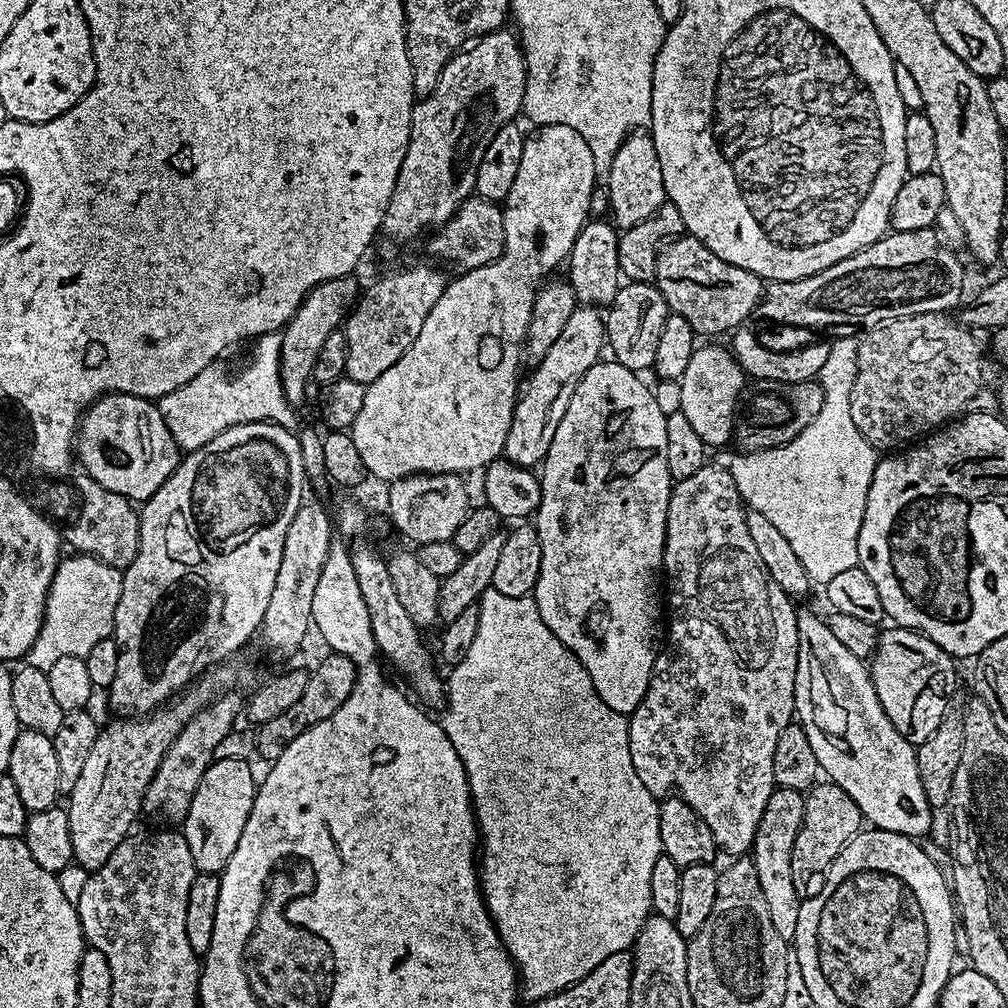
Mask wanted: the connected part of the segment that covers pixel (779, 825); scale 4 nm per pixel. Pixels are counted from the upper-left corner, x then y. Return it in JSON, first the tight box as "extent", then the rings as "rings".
{"extent":[750,788,805,942],"rings":[[[773,788],[770,802],[766,802],[766,810],[762,810],[750,849],[754,870],[758,870],[758,882],[762,886],[762,898],[766,898],[766,910],[770,910],[770,922],[774,922],[774,930],[778,930],[780,937],[789,942],[796,938],[802,899],[798,890],[794,890],[792,855],[794,838],[798,838],[798,830],[804,824],[804,797],[805,793],[798,790]]]}

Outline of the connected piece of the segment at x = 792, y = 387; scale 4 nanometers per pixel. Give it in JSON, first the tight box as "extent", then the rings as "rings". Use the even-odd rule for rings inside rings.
{"extent":[734,380,824,452],"rings":[[[757,380],[745,387],[740,394],[734,425],[734,444],[740,452],[760,452],[764,448],[781,448],[788,444],[822,410],[824,391],[816,380],[806,382],[778,382],[777,380]]]}

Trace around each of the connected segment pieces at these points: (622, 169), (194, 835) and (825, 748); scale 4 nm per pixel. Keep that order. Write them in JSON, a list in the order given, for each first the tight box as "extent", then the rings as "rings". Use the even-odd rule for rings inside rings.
[{"extent":[606,134,666,230],"rings":[[[633,134],[622,142],[622,146],[614,154],[610,170],[606,173],[606,185],[610,216],[615,227],[620,230],[638,226],[638,222],[646,222],[646,218],[650,218],[650,214],[654,214],[658,206],[666,203],[662,166],[658,162],[651,135]]]},{"extent":[182,760,258,873],"rings":[[[213,760],[198,782],[188,815],[182,823],[182,831],[201,873],[223,872],[230,862],[230,854],[234,854],[234,846],[238,846],[238,838],[242,838],[242,830],[246,826],[246,818],[250,818],[258,787],[257,777],[251,776],[250,767],[246,760]]]},{"extent":[794,611,934,839],"rings":[[[797,611],[798,626],[798,662],[794,678],[794,698],[796,699],[795,719],[806,730],[806,738],[810,738],[810,747],[814,750],[814,758],[818,758],[820,772],[831,783],[842,786],[850,798],[858,806],[863,819],[873,827],[884,829],[890,833],[900,833],[919,839],[929,832],[934,820],[932,803],[922,790],[922,782],[918,778],[918,762],[916,748],[886,718],[886,710],[882,710],[882,702],[878,702],[878,694],[872,685],[872,674],[869,665],[860,660],[830,630],[827,619],[815,616],[812,612]]]}]

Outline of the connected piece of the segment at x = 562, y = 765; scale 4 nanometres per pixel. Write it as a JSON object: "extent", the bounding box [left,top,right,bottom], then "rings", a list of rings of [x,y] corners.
{"extent":[442,587,662,1002],"rings":[[[490,587],[480,595],[478,603],[480,605],[478,634],[474,634],[474,642],[471,644],[466,658],[462,658],[462,662],[451,665],[449,672],[452,673],[446,676],[446,707],[442,712],[442,723],[446,730],[446,738],[450,738],[458,758],[462,758],[462,766],[466,770],[468,785],[472,791],[472,806],[476,814],[476,826],[479,839],[482,841],[482,859],[478,864],[478,883],[484,893],[484,904],[487,906],[489,914],[492,915],[492,920],[496,923],[496,929],[505,948],[512,955],[512,961],[518,966],[518,984],[522,989],[523,999],[525,996],[525,1001],[531,1002],[546,998],[555,992],[561,992],[563,988],[568,988],[572,984],[577,984],[582,978],[586,978],[586,974],[590,974],[590,970],[594,970],[594,966],[606,962],[606,958],[610,958],[610,954],[629,951],[635,945],[636,935],[639,934],[652,912],[650,874],[654,870],[654,862],[658,862],[658,858],[662,854],[660,846],[660,804],[657,797],[653,796],[650,790],[646,790],[646,786],[642,786],[642,778],[638,778],[638,770],[634,770],[634,762],[630,758],[630,742],[628,741],[628,716],[623,712],[610,710],[610,706],[606,706],[606,702],[602,702],[602,698],[598,698],[598,694],[594,690],[594,682],[590,682],[590,674],[586,674],[582,662],[578,662],[576,655],[554,635],[550,626],[546,626],[546,622],[542,622],[542,614],[538,614],[535,599],[531,595],[510,598],[506,594],[498,594],[498,590]]]}

